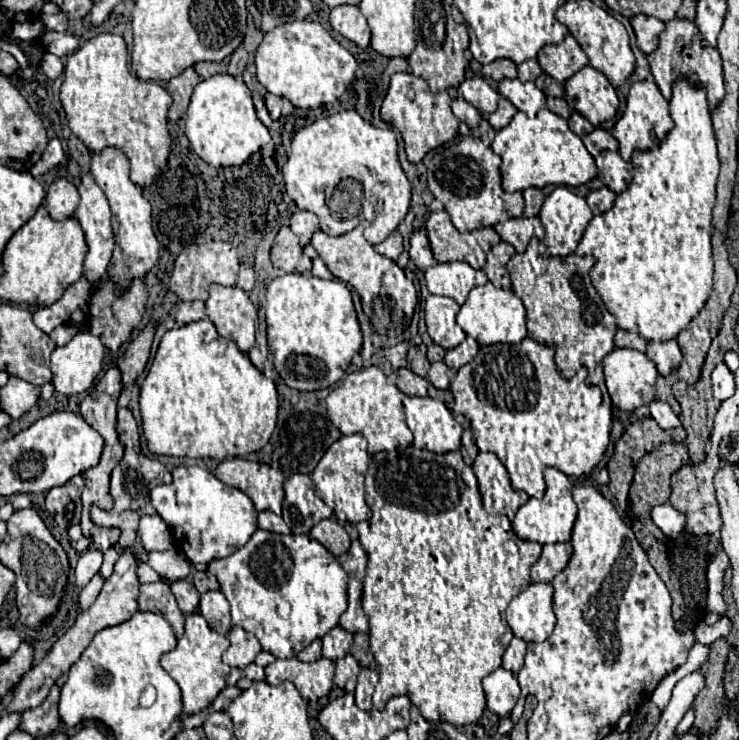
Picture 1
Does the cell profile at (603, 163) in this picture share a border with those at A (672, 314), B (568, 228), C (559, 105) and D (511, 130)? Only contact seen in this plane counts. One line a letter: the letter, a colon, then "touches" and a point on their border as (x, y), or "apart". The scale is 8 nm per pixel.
A: touches (630, 181)
B: apart
C: apart
D: touches (596, 166)

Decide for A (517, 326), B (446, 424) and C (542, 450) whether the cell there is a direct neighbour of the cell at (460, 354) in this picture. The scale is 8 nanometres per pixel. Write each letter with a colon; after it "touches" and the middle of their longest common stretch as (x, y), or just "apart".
A: touches (474, 339)
B: apart
C: touches (470, 361)

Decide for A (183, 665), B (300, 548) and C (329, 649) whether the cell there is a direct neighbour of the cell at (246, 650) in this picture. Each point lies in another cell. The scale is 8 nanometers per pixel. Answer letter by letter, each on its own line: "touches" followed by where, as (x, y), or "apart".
A: touches (224, 652)
B: touches (250, 632)
C: apart

